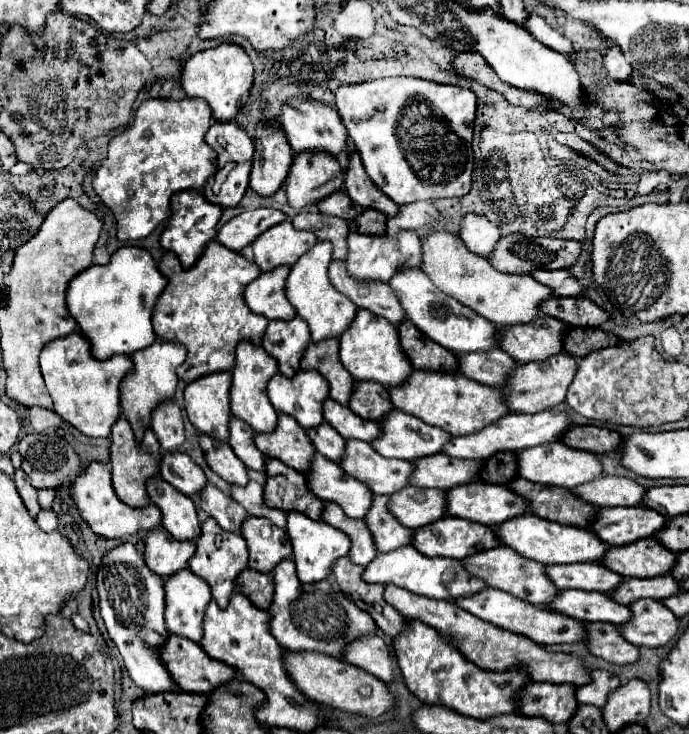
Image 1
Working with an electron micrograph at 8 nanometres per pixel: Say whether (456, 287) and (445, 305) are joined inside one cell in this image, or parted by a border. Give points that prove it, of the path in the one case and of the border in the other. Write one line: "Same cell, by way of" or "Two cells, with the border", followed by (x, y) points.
Two cells, with the border (421, 268), (442, 292), (452, 296), (460, 304), (464, 304), (464, 306), (473, 310), (476, 314), (480, 314), (481, 317), (487, 318), (497, 327)

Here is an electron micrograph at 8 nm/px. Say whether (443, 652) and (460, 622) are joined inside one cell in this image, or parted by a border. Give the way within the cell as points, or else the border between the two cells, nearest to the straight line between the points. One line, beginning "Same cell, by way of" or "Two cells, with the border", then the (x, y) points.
Two cells, with the border (452, 643), (470, 662), (476, 664), (478, 668), (486, 670), (486, 672), (523, 673)

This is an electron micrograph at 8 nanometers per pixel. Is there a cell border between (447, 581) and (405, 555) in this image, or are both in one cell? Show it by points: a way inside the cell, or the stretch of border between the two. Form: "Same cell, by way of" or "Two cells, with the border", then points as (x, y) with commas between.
Same cell, by way of (450, 567), (442, 565)

